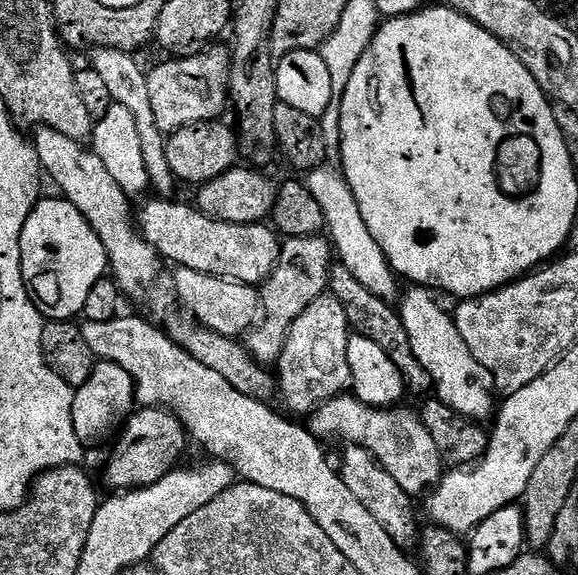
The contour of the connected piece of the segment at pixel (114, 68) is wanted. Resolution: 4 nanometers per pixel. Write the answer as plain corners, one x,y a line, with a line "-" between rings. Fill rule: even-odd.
99,47
93,55
92,69
100,73
100,78
108,84
108,93
114,99
115,104
128,109
132,117
136,117
136,131
140,133
140,145
144,149
144,169
148,169
151,188
159,196
173,196
176,180
172,173
172,165
168,165
167,136
156,125
156,116
152,113
152,100
148,93
148,81
146,80
147,72
144,67
142,71
141,65
134,60
137,58
129,51

